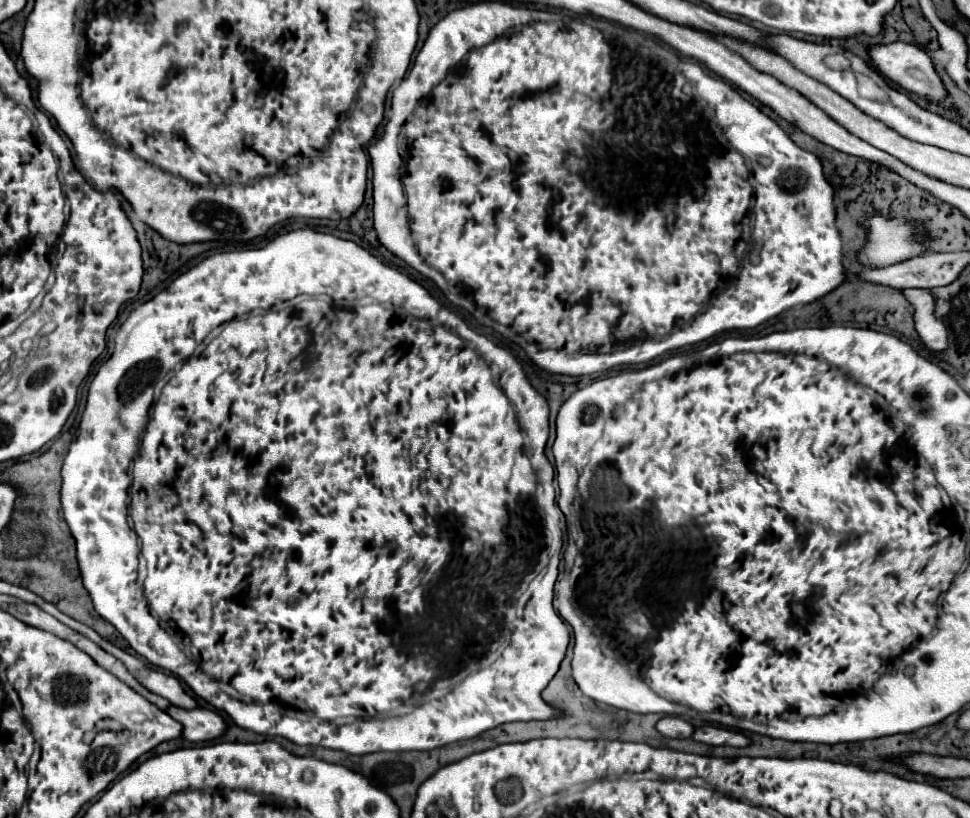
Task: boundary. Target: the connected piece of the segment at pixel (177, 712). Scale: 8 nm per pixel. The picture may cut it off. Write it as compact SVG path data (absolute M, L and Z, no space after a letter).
M172 706L166 712L172 718L176 718L178 722L184 724L184 738L188 738L192 742L214 740L214 738L222 736L226 732L226 728L228 728L224 718L214 710L206 710L206 708L184 710L184 708Z

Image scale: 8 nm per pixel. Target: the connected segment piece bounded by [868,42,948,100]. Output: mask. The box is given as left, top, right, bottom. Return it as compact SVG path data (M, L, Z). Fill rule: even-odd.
M906 42L874 44L874 46L868 46L868 56L870 56L874 68L882 76L890 78L892 82L900 84L902 88L906 88L910 92L916 92L916 94L920 94L920 96L924 96L928 100L940 100L940 98L948 96L948 92L944 90L944 86L942 86L942 82L940 82L940 78L938 78L938 74L934 70L934 66L932 66L930 56L922 48L918 48L914 44L906 44Z

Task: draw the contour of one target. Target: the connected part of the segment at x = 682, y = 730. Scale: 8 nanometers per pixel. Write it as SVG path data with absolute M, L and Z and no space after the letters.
M664 716L662 720L658 720L656 730L666 738L690 738L694 726L678 716Z

